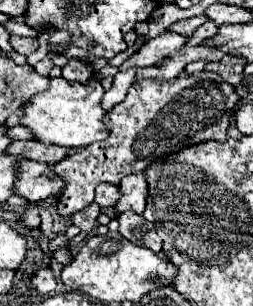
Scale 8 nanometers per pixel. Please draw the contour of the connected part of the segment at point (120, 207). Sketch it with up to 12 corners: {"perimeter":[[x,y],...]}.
{"perimeter":[[144,174],[120,182],[116,212],[142,214],[148,198]]}

